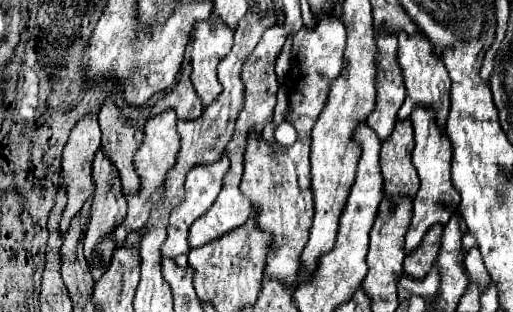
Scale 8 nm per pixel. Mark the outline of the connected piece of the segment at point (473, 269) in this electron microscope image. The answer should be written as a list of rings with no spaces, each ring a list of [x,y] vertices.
[[[471,248],[467,252],[467,258],[465,258],[465,268],[471,276],[471,280],[475,280],[479,284],[479,294],[483,294],[487,290],[487,284],[491,282],[487,270],[485,270],[485,264],[483,264],[483,258],[479,254],[477,248]]]

